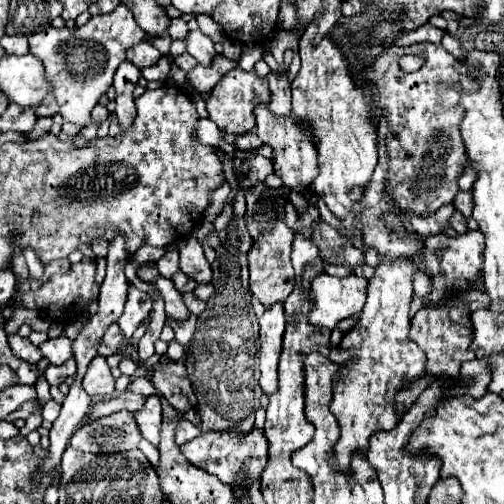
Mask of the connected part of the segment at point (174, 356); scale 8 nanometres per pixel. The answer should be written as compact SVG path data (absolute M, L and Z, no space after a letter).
M170 341L170 343L168 343L166 357L168 357L170 361L180 361L184 355L186 355L186 349L184 349L184 345L180 345L178 341Z

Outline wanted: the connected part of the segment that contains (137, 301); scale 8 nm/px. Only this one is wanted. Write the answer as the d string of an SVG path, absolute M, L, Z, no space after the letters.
M136 287L128 289L128 301L124 307L124 313L118 319L118 325L128 339L132 339L132 333L138 329L138 325L144 321L144 317L150 313L150 297L146 293L142 293Z

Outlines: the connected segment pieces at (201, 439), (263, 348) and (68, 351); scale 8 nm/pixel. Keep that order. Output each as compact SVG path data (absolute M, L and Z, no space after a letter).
M256 427L250 433L238 435L236 431L202 431L196 439L182 445L182 455L198 469L216 475L222 483L234 483L238 475L260 479L268 465L268 441L264 431Z
M274 303L260 317L260 387L266 395L276 391L278 377L278 357L282 351L282 335L284 335L286 319L284 319L284 303Z
M60 335L56 339L46 339L40 345L40 351L52 365L62 365L72 357L72 341L66 335Z

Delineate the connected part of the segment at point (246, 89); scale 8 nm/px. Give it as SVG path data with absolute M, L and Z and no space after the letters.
M240 67L228 71L222 81L212 89L210 99L206 103L208 109L208 117L226 133L234 133L234 135L242 135L248 133L256 127L256 117L254 117L254 109L258 103L268 103L268 79L258 77L256 71L244 71Z

